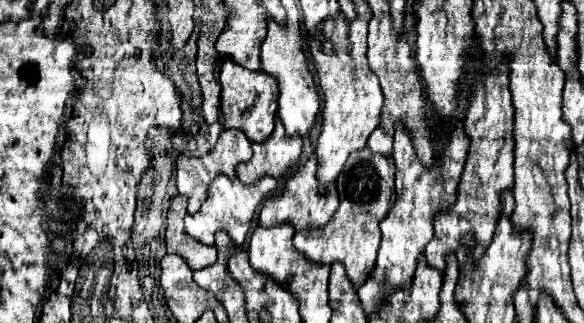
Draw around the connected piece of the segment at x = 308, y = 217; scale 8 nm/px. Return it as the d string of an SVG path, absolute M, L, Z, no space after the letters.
M312 156L304 166L298 168L298 172L286 182L284 190L272 198L268 198L260 210L260 226L264 228L274 228L280 224L292 224L294 230L302 232L302 230L314 230L314 228L322 228L326 226L326 222L330 222L330 218L334 216L340 200L336 196L336 188L334 184L330 184L328 194L322 196L318 192L318 182L316 182L316 156Z

